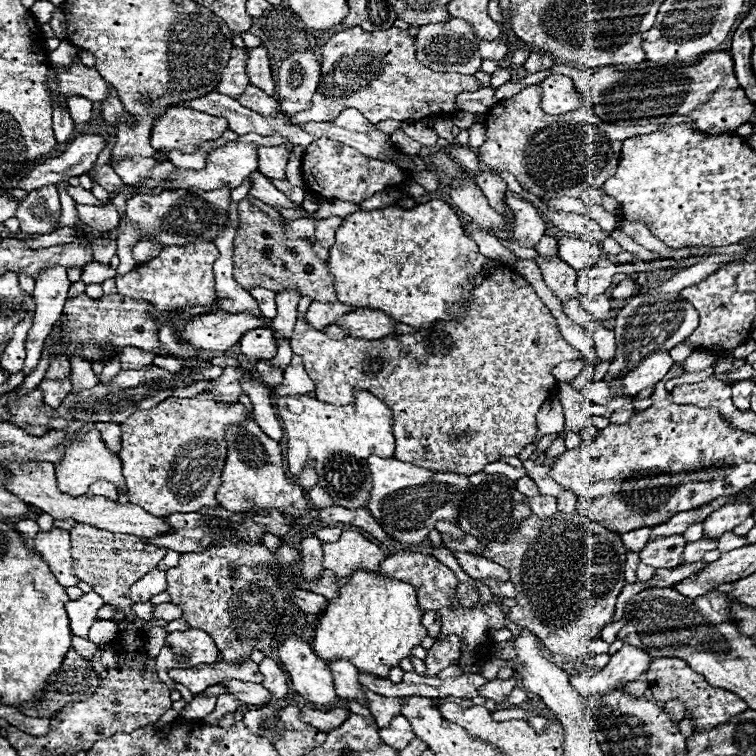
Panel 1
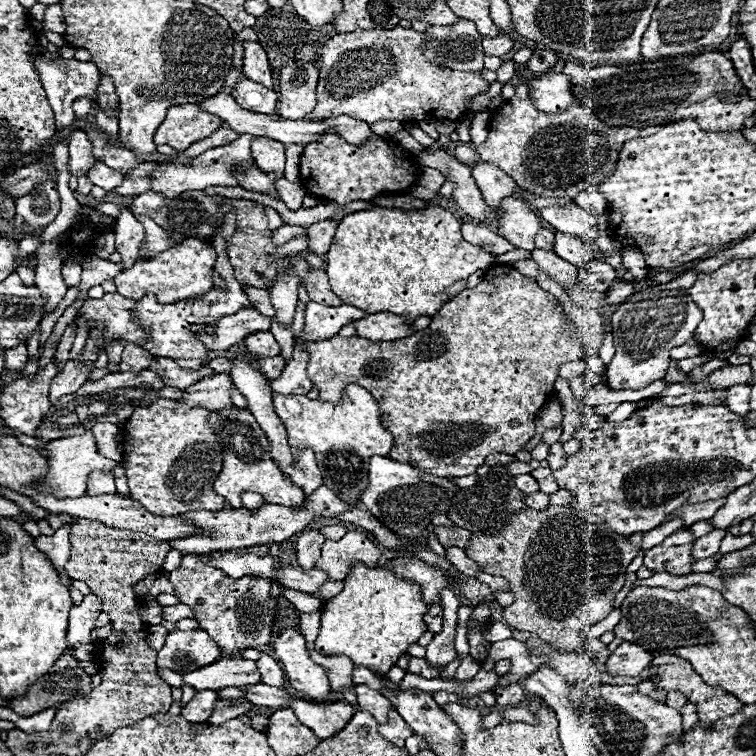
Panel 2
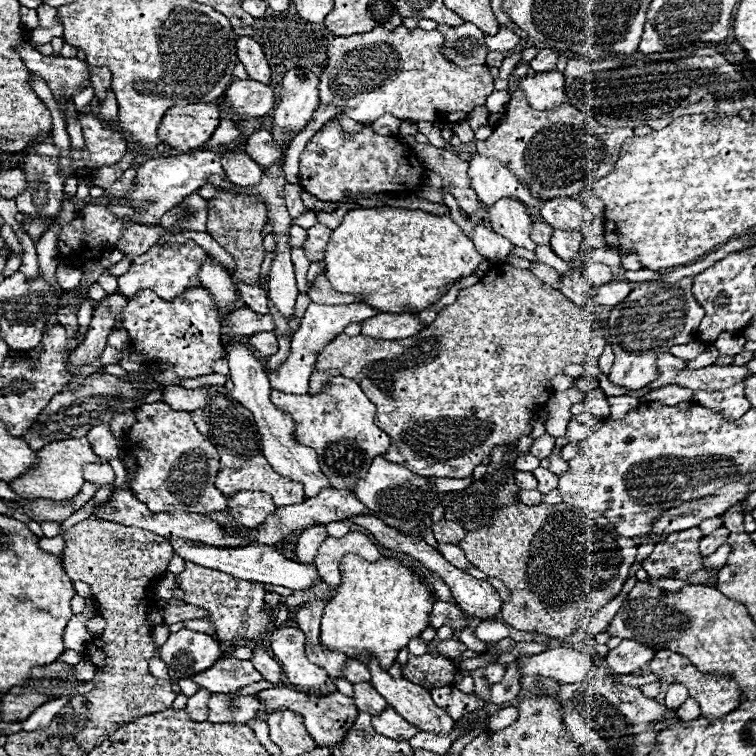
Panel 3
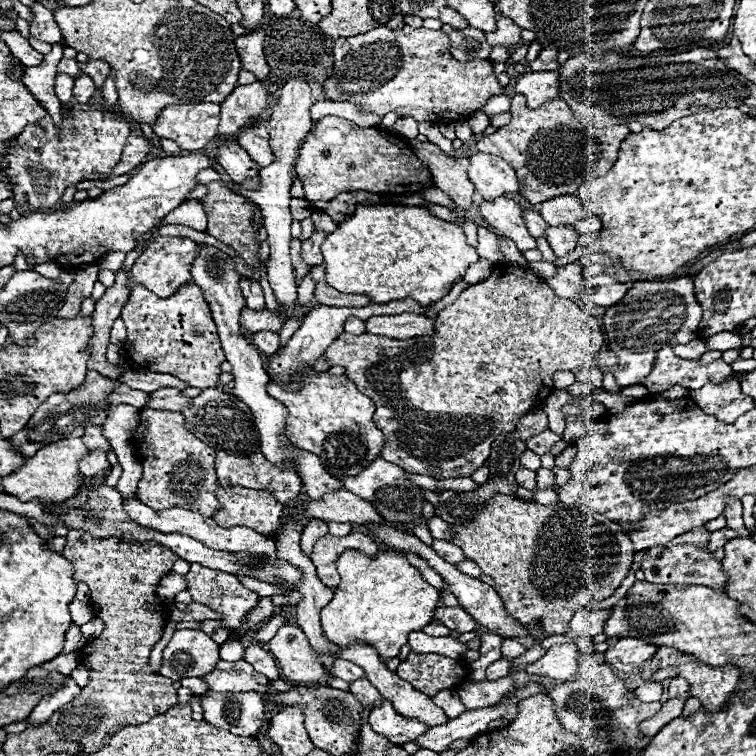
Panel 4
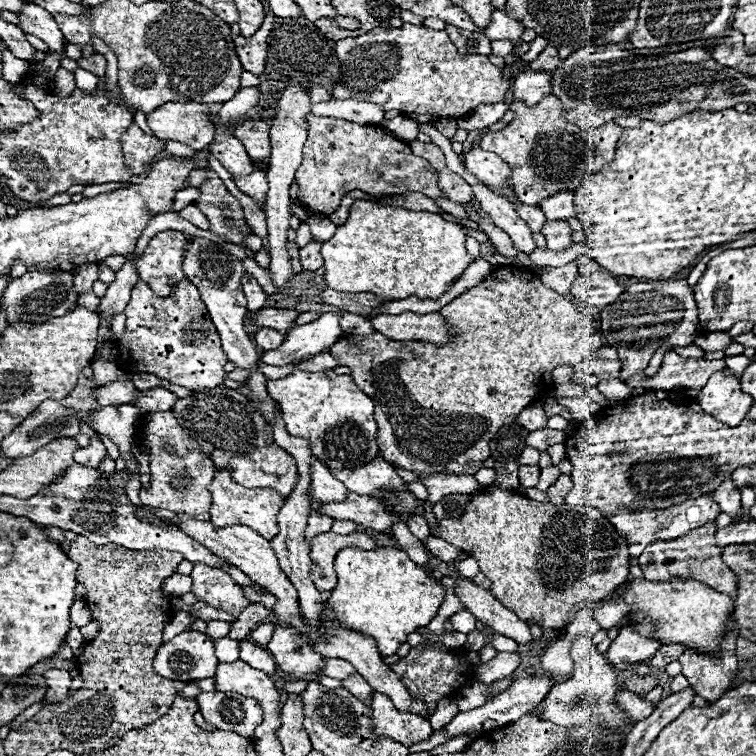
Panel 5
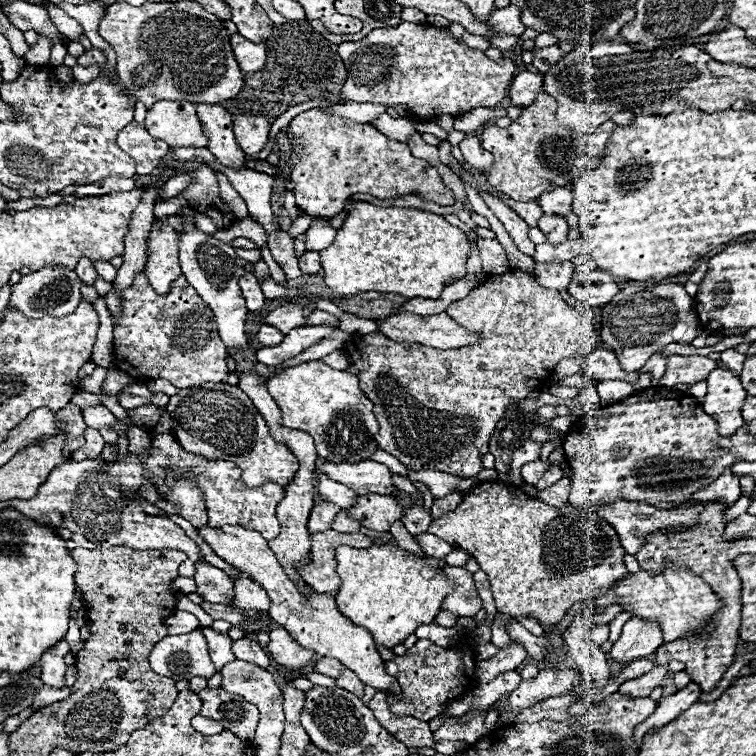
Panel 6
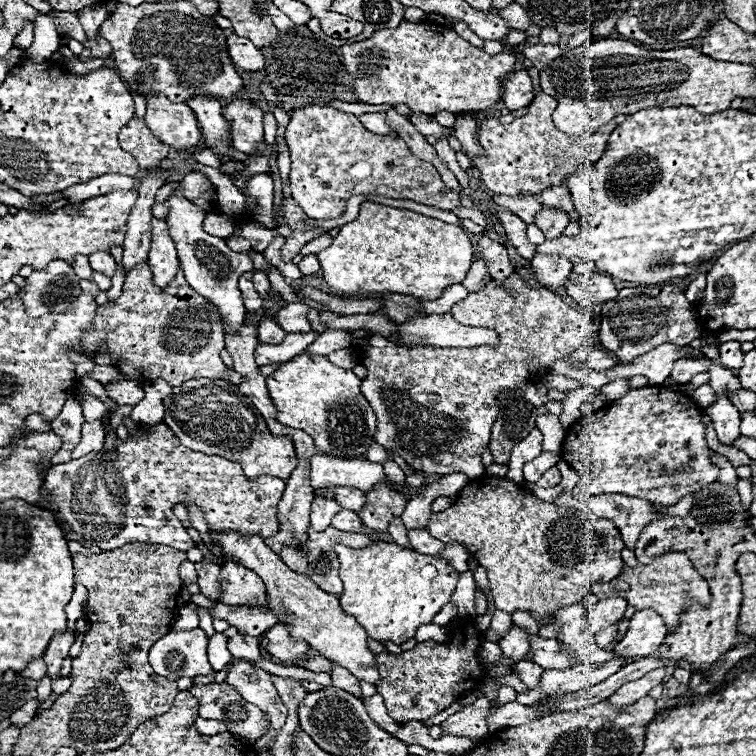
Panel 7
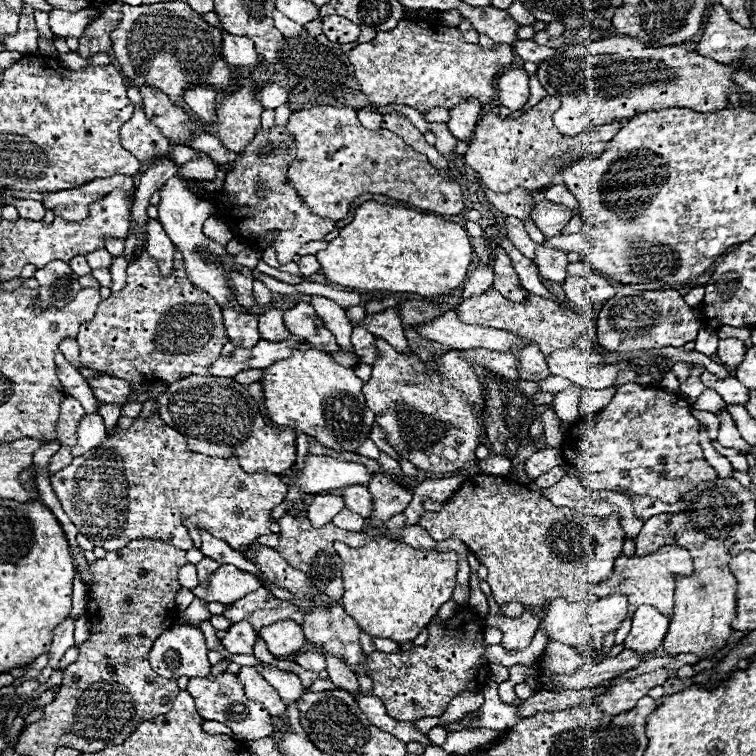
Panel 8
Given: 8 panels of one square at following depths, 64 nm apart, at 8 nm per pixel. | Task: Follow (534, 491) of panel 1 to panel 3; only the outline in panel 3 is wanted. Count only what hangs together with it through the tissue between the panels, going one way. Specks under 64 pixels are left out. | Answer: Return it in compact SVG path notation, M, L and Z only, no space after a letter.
M516 472L516 484L524 490L536 490L536 478L532 472Z

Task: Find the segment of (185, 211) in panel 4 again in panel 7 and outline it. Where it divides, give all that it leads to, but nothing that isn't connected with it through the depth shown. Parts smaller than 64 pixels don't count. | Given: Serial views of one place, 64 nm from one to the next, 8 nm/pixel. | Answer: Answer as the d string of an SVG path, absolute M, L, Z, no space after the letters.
M208 214L206 220L203 222L204 232L212 234L212 236L218 236L218 238L230 238L232 232L234 232L234 224L230 222L228 216L222 216L222 214Z

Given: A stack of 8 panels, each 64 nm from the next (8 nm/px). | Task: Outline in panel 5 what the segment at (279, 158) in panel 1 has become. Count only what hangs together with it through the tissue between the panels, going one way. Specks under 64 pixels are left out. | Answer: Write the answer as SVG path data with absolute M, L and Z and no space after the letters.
M244 120L234 126L234 136L244 144L248 156L252 160L270 160L270 140L268 140L270 124L262 120Z

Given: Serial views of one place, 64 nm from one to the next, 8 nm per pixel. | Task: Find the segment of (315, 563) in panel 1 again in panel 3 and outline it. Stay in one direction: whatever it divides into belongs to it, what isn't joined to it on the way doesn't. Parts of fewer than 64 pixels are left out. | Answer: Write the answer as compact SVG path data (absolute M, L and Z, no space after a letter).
M316 524L316 526L308 526L308 530L302 530L298 542L296 542L296 554L300 558L300 562L304 564L312 564L314 556L318 552L318 546L326 540L326 530L324 524Z

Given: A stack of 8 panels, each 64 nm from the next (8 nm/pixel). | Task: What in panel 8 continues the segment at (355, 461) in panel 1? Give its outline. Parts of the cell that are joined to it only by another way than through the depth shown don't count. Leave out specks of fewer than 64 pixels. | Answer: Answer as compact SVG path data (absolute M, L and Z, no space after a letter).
M304 344L296 348L296 352L292 352L286 360L274 362L272 366L264 368L260 384L264 410L268 418L278 426L298 428L338 452L356 452L360 442L366 440L370 434L370 426L374 424L374 412L366 406L366 400L362 396L362 380L354 374L352 368L340 366L330 354L316 350L312 344Z

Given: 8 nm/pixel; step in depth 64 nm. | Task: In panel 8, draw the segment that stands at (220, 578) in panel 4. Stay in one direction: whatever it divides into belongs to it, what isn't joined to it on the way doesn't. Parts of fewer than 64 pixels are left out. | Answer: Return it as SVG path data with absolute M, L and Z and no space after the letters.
M204 556L198 564L196 564L196 568L198 568L198 580L200 582L204 582L206 580L206 576L210 576L212 572L216 572L218 570L218 562L216 560L212 560L212 558L208 558L208 556Z

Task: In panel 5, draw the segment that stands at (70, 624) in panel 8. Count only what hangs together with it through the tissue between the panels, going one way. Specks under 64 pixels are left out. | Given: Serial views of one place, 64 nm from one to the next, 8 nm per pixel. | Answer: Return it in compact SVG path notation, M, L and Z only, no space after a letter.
M48 668L44 674L42 674L48 682L48 688L52 692L46 692L46 700L48 700L48 706L50 704L58 704L62 700L68 698L68 690L70 690L70 674L68 670L62 670L62 668Z

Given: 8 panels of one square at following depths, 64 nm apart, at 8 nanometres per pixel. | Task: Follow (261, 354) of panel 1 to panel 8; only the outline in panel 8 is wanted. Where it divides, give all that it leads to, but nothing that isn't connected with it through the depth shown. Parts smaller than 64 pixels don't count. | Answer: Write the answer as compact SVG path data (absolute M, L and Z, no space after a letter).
M268 308L260 316L260 336L262 340L270 342L282 342L284 338L290 336L286 324L284 324L284 312L278 308Z

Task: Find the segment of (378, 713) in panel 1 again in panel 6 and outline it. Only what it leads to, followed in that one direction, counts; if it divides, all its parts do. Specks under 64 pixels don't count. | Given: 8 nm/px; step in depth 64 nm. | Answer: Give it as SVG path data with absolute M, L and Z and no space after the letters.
M344 668L342 672L340 672L340 676L336 678L336 686L338 688L344 688L344 690L348 690L348 692L352 692L352 694L356 694L358 698L362 698L364 696L364 684L358 680L358 676L352 672L352 670L348 670L348 668Z

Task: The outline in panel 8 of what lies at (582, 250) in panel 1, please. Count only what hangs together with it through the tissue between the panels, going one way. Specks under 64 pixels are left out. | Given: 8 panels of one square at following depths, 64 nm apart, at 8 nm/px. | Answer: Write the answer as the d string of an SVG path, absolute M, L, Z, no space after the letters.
M542 200L532 210L532 220L546 238L560 234L560 230L570 222L570 218L572 218L572 210L568 210L566 206L556 206L554 202Z

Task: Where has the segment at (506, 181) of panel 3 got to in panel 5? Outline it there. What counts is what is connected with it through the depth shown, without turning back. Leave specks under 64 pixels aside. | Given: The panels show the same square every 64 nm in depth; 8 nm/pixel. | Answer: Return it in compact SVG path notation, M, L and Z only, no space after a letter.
M470 146L464 154L464 166L468 172L472 172L484 186L488 186L494 192L504 190L510 170L504 168L506 164L492 152L484 152L478 146Z

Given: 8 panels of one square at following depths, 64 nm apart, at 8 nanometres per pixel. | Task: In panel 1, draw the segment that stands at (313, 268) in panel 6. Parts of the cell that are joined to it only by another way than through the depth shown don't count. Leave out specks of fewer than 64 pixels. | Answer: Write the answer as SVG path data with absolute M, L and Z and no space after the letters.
M332 216L332 218L326 218L326 220L318 220L312 240L318 240L324 248L330 248L334 244L334 234L340 228L340 224L342 224L342 218L338 218L338 216Z

